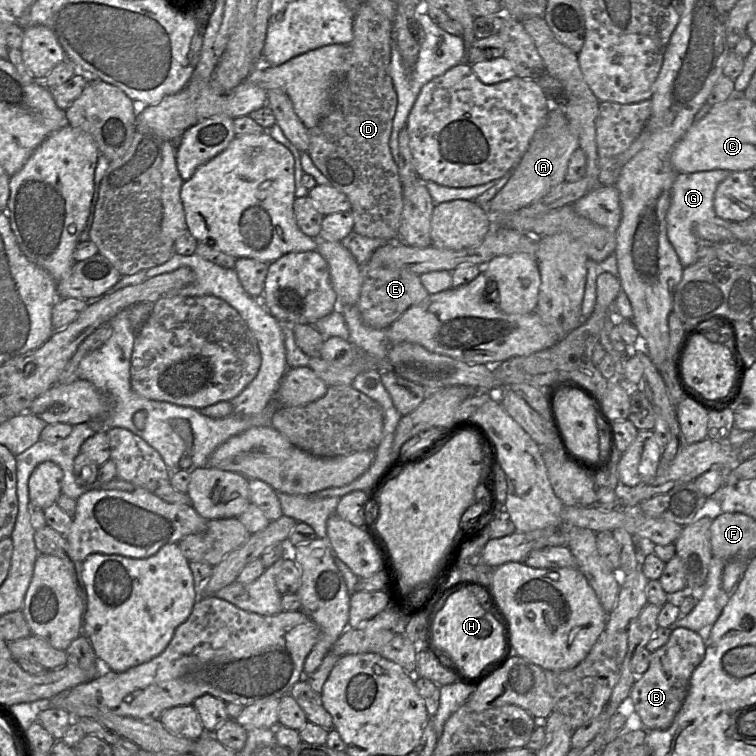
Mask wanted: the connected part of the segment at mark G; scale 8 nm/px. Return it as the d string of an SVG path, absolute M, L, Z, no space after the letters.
M710 170L676 175L671 193L671 203L667 212L667 236L676 251L682 266L695 263L702 242L696 236L694 227L716 217L714 194L718 185L731 174L728 170Z

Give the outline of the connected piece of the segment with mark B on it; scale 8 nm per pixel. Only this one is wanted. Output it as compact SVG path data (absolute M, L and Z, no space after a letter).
M684 627L673 629L668 642L651 653L647 671L636 677L630 692L636 713L647 730L669 728L687 696L693 671L703 661L705 639L697 632Z

